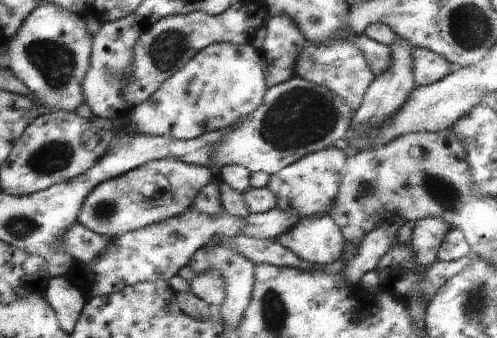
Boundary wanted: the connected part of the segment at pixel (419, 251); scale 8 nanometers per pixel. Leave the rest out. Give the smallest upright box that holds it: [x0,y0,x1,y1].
[410,218,450,268]

